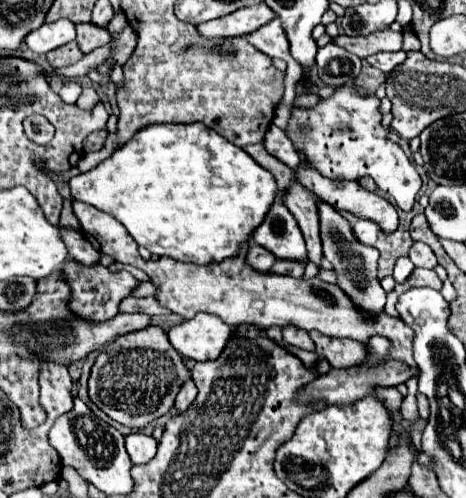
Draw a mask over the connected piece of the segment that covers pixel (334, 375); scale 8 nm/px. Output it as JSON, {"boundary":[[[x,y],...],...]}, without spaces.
{"boundary":[[[385,360],[385,362],[373,364],[373,366],[351,366],[351,368],[341,368],[341,370],[331,368],[327,374],[321,374],[319,378],[315,378],[311,382],[311,386],[305,386],[303,390],[299,390],[299,400],[307,402],[307,400],[315,400],[315,398],[325,398],[329,406],[333,406],[333,404],[343,406],[343,404],[357,402],[367,396],[375,396],[377,388],[405,384],[411,376],[419,376],[419,368],[405,366],[403,362],[397,362],[397,360]]]}

